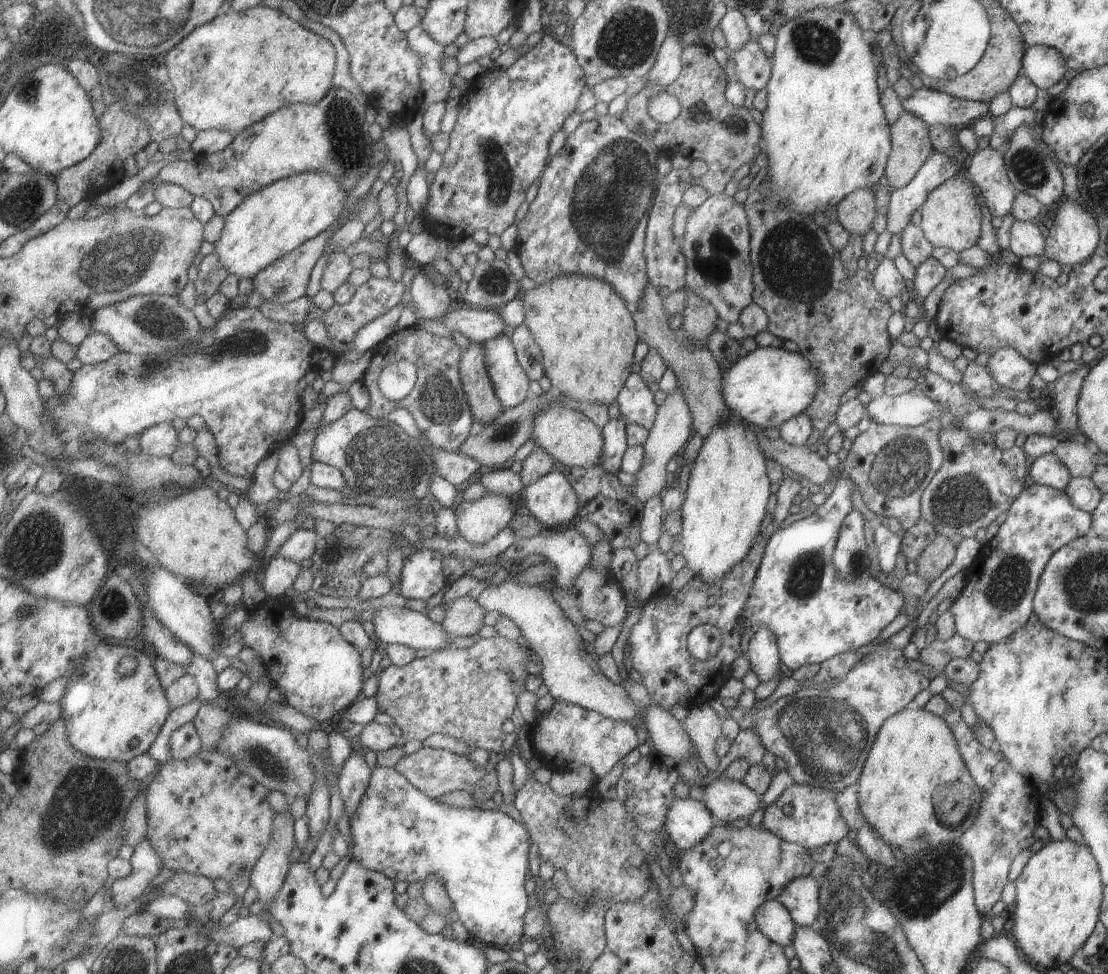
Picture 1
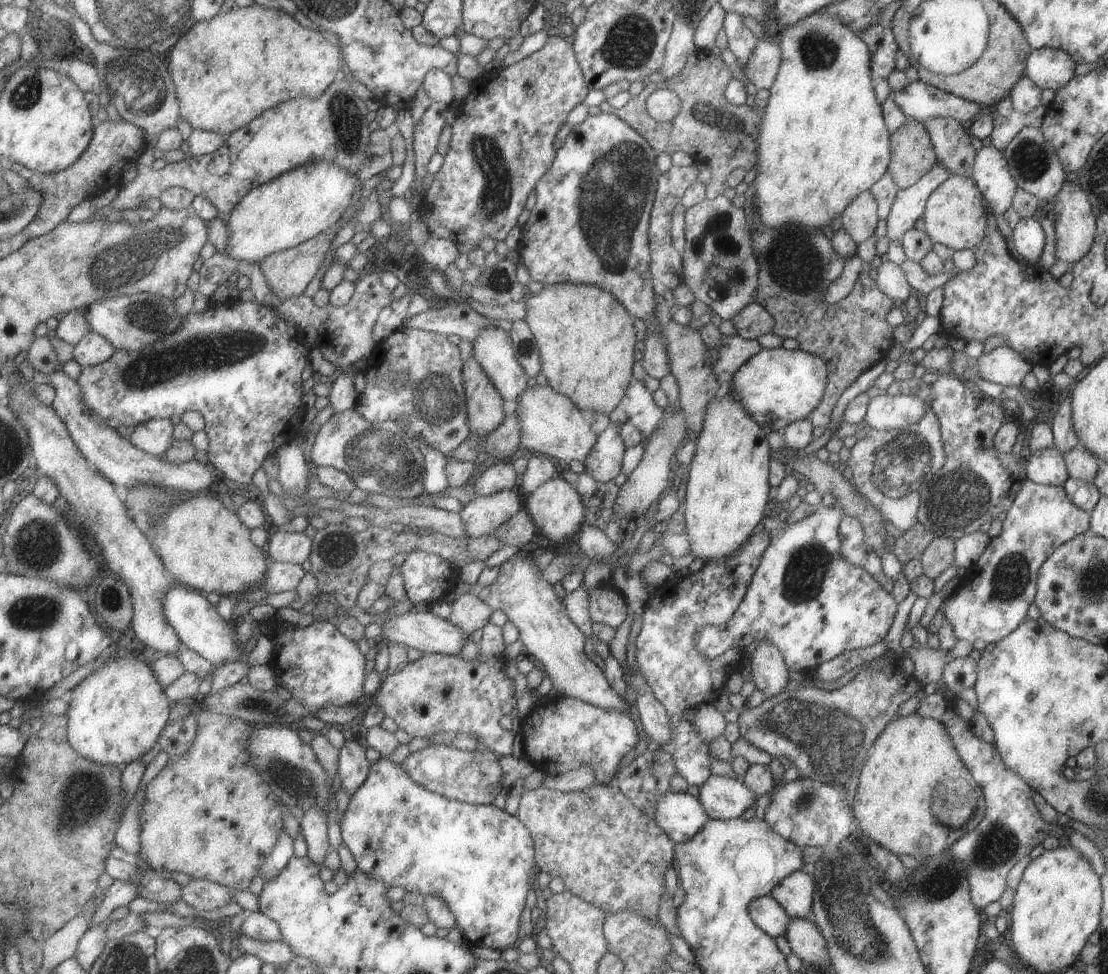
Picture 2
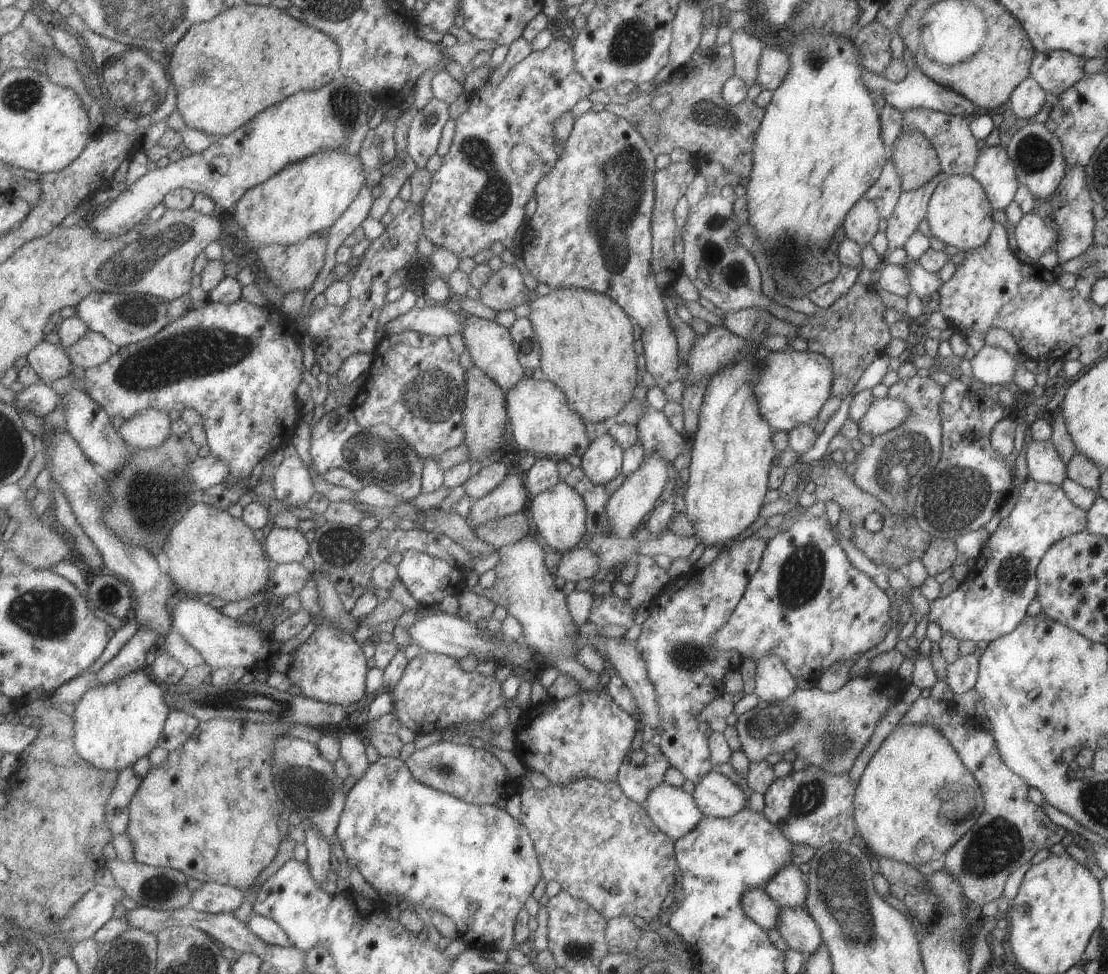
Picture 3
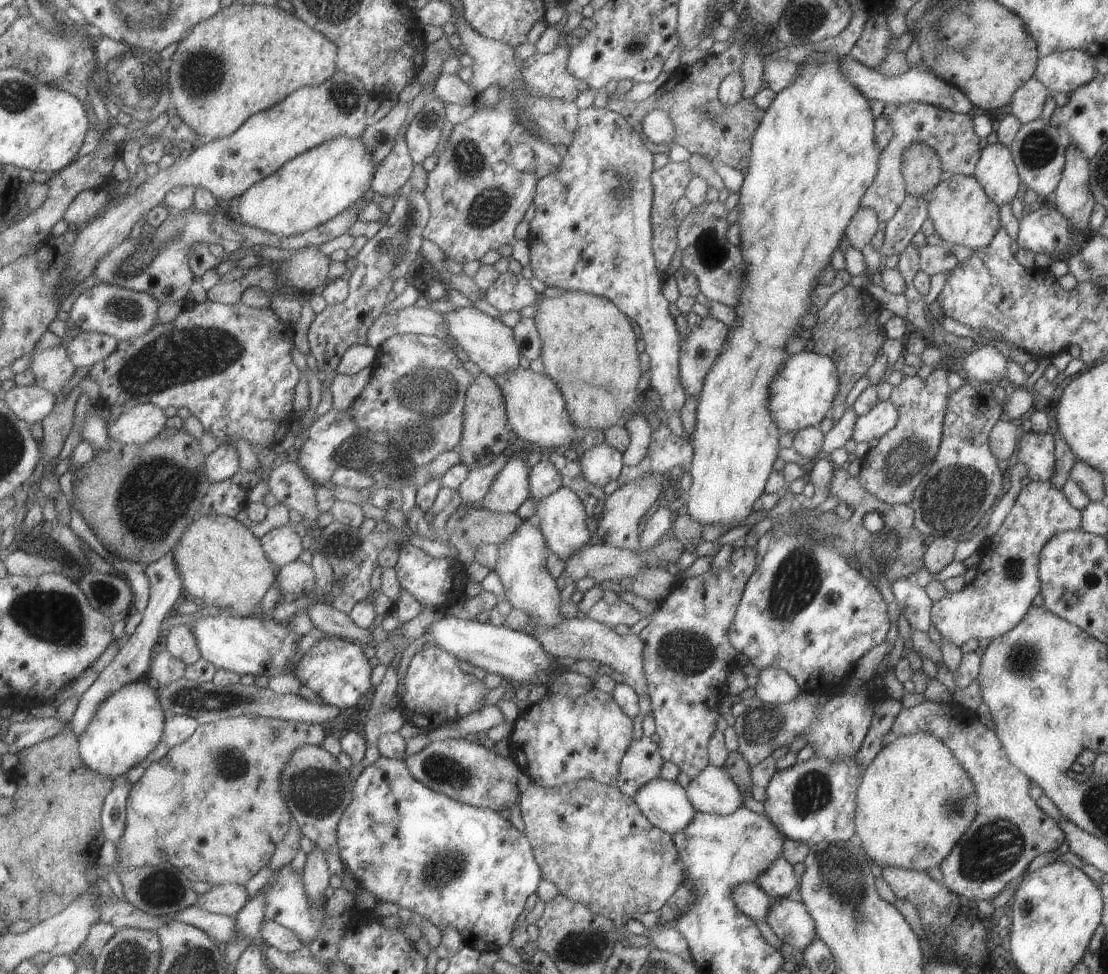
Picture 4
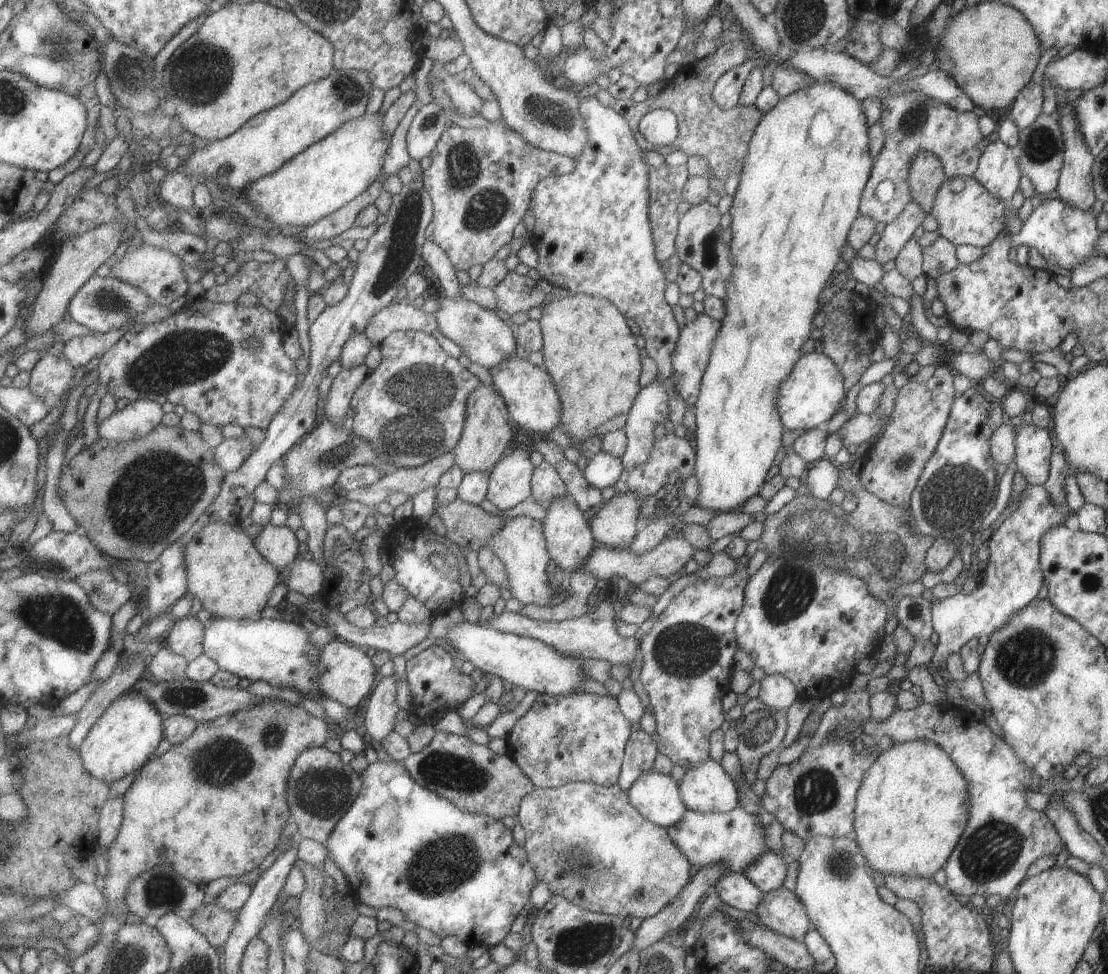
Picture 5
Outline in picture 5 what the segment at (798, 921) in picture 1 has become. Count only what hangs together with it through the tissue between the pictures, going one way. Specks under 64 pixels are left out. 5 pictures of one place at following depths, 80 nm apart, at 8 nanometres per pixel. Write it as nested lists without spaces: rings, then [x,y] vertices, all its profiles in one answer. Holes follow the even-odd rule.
[[[765,851],[752,863],[749,863],[742,873],[762,892],[766,893],[781,887],[785,878],[787,864],[777,853]]]

